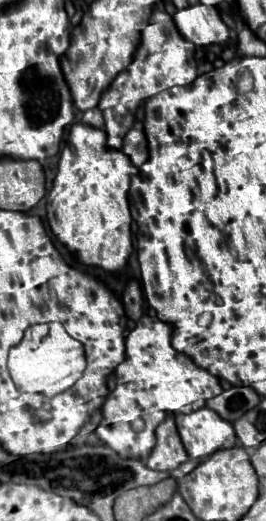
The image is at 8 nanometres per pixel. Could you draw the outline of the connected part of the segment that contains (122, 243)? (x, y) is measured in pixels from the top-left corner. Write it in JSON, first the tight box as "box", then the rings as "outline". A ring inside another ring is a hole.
{"box":[48,122,140,272],"outline":[[[82,122],[72,124],[68,142],[60,154],[58,174],[54,178],[54,186],[48,194],[48,222],[56,238],[80,260],[88,266],[100,266],[108,272],[118,272],[124,268],[128,256],[132,254],[132,216],[128,206],[128,188],[130,174],[138,174],[140,170],[130,162],[130,158],[122,150],[112,150],[106,144],[106,132],[102,128],[94,128]]]}

